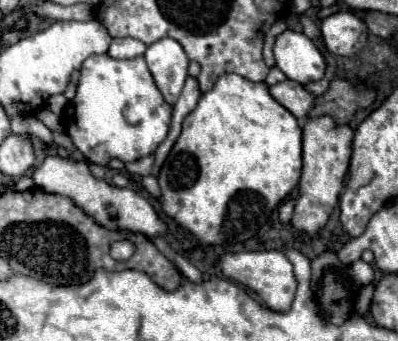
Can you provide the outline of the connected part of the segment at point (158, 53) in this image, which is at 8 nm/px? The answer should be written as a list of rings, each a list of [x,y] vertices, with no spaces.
[[[162,38],[146,48],[144,60],[166,102],[174,104],[188,76],[188,56],[184,48],[172,38]]]

